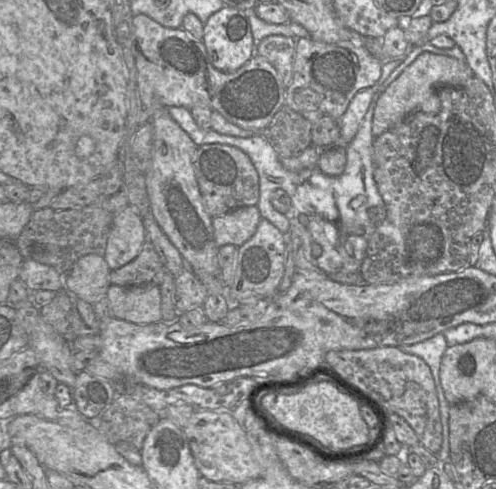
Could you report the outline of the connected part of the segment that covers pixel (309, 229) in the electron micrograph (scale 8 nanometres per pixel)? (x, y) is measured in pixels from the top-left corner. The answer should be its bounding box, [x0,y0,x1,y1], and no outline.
[166,92,386,285]

